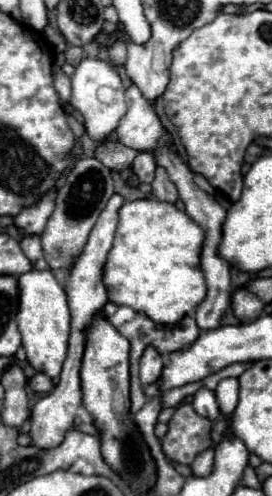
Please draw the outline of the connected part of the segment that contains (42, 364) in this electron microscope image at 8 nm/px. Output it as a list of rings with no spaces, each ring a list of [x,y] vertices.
[[[31,268],[29,272],[21,274],[21,276],[17,278],[17,282],[19,282],[19,312],[17,312],[17,326],[19,326],[21,338],[23,338],[23,348],[25,348],[25,352],[27,352],[27,360],[29,360],[29,364],[31,364],[37,372],[47,374],[47,376],[53,378],[53,382],[57,382],[57,380],[59,380],[59,370],[61,370],[63,360],[65,360],[65,356],[67,356],[69,322],[71,322],[65,290],[63,290],[61,284],[55,280],[55,276],[53,276],[51,270],[37,270],[37,268]]]

